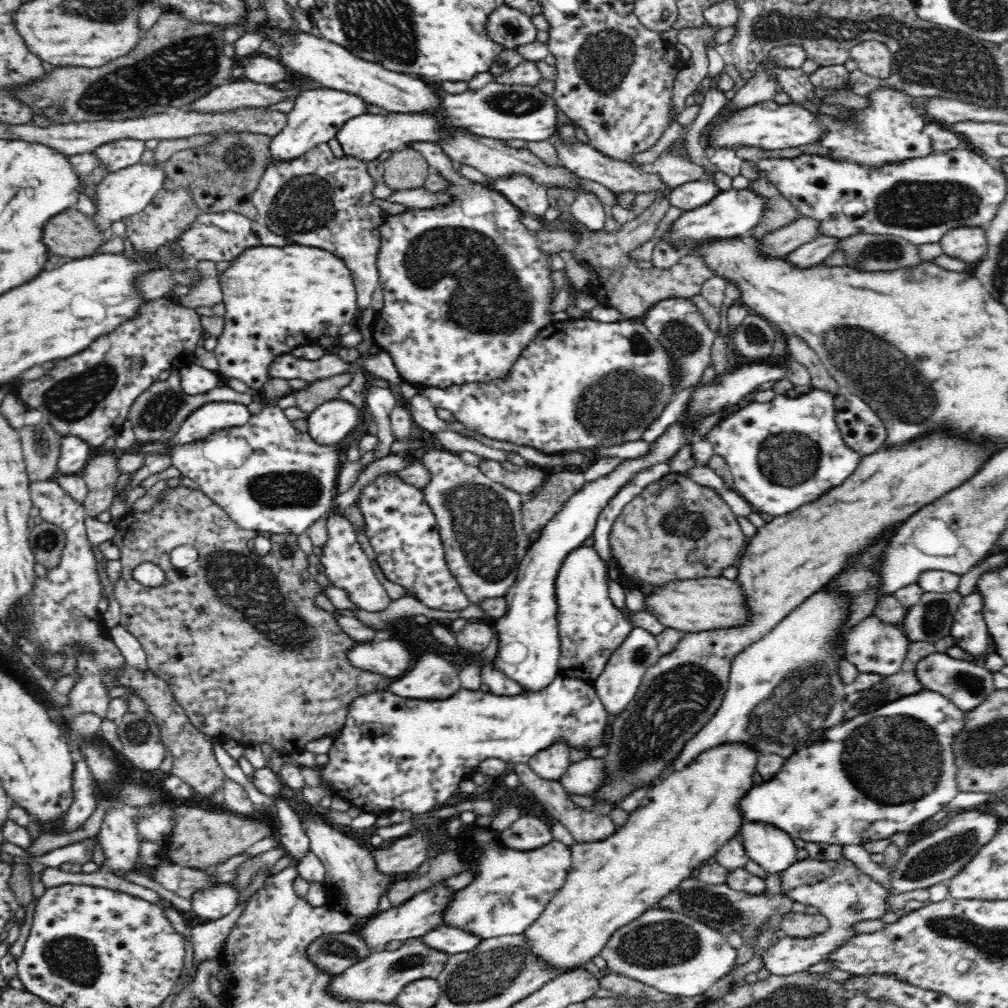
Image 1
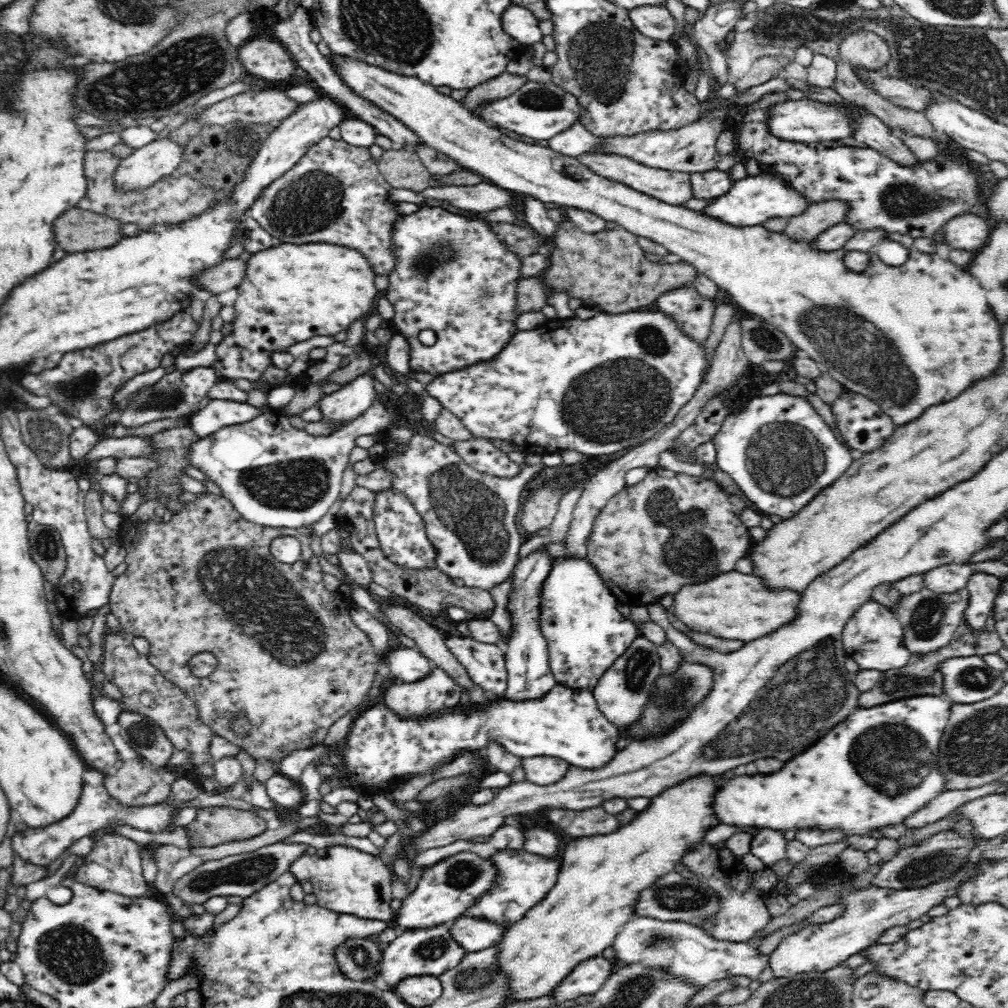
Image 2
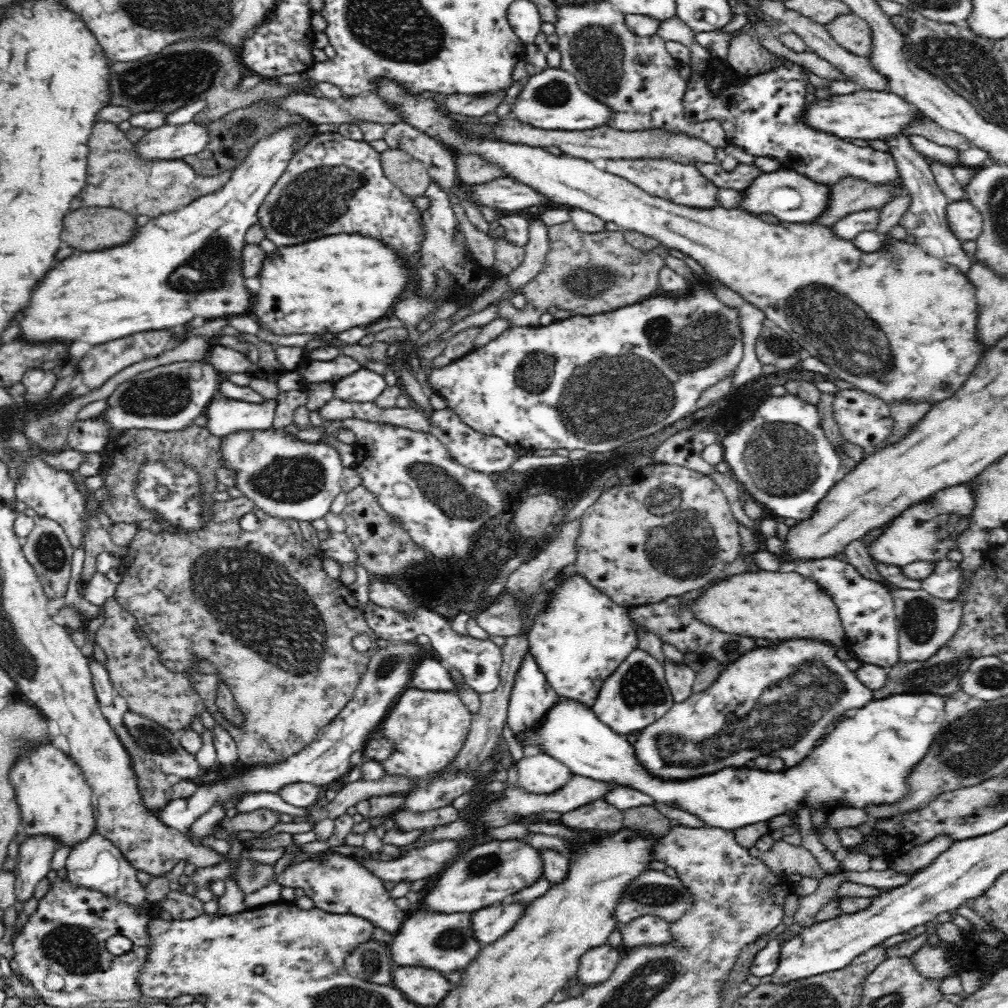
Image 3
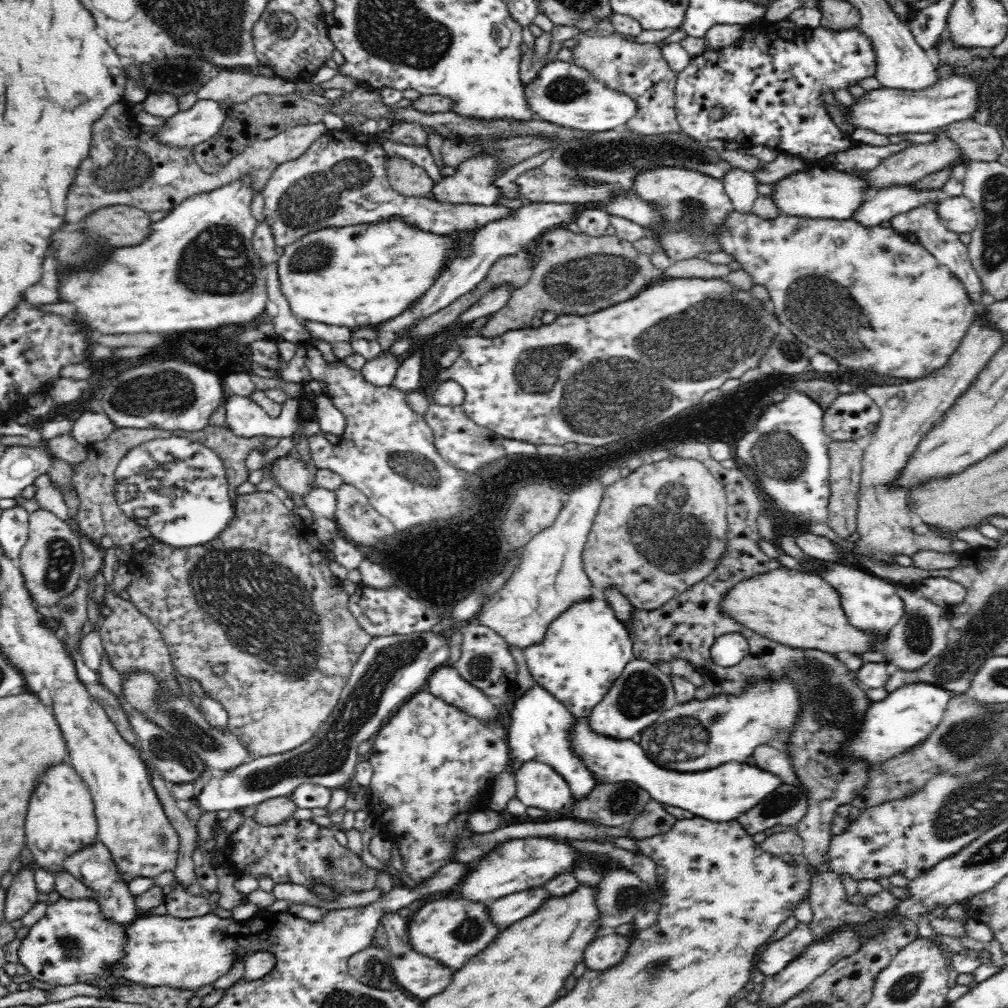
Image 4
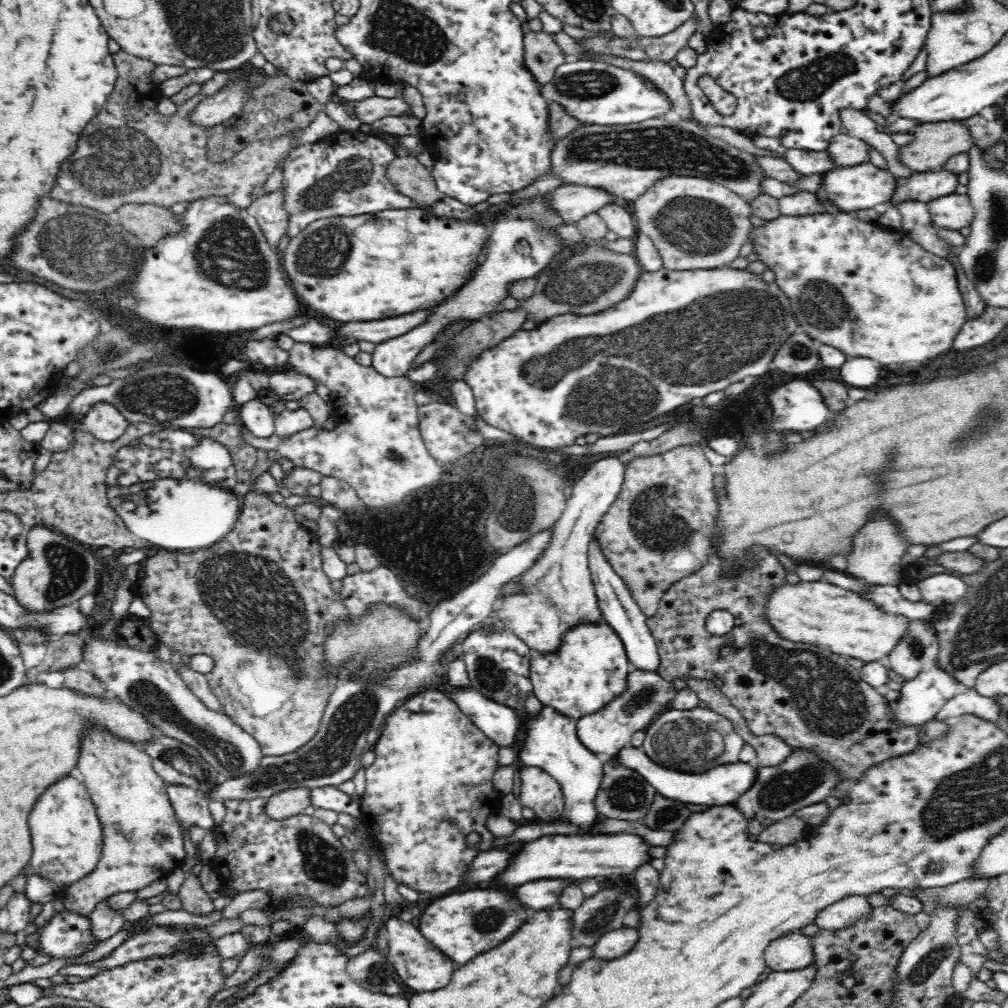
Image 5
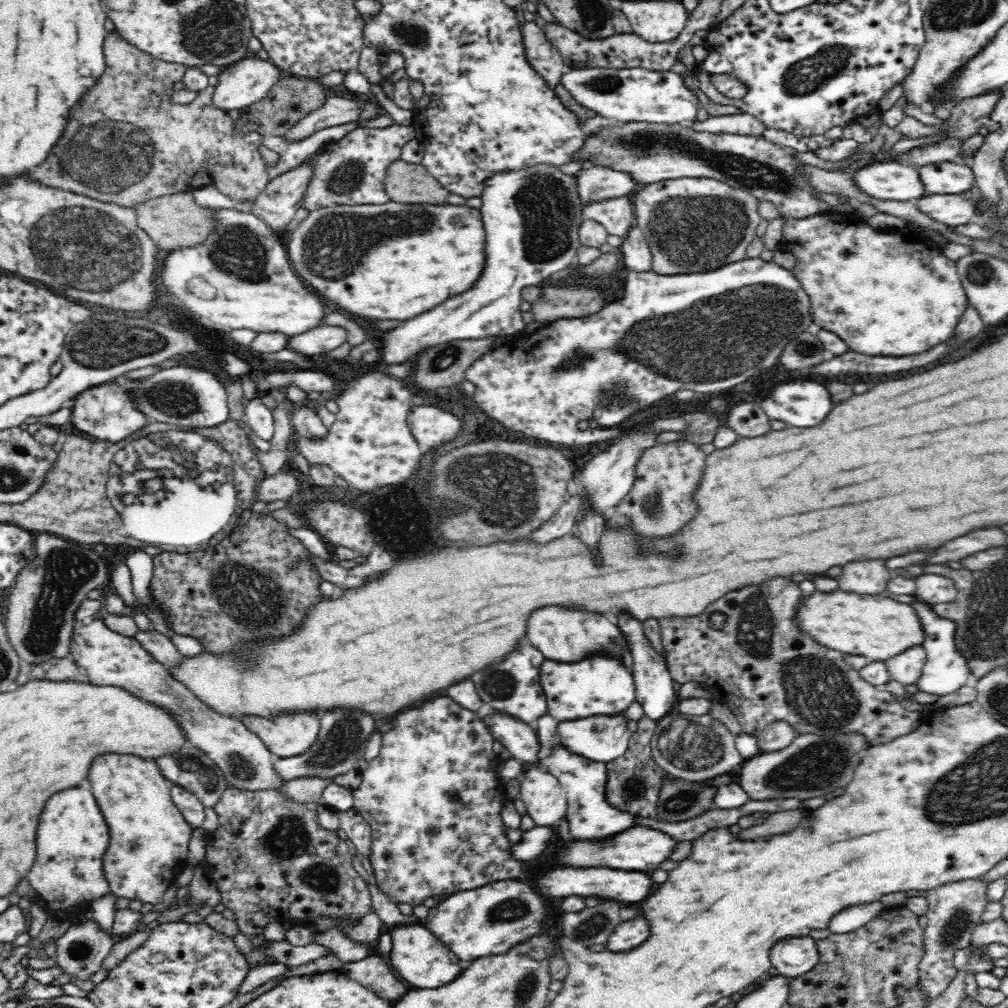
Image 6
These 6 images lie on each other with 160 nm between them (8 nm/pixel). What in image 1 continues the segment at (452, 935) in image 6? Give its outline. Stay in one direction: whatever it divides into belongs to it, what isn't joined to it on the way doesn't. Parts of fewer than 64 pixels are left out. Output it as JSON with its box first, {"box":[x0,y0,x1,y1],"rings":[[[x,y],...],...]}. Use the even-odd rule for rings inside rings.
{"box":[328,938,449,1003],"rings":[[[420,938],[406,941],[398,950],[374,951],[368,958],[352,964],[340,974],[330,975],[328,993],[338,1001],[396,1003],[401,990],[423,978],[436,979],[442,972],[449,954],[424,945]]]}

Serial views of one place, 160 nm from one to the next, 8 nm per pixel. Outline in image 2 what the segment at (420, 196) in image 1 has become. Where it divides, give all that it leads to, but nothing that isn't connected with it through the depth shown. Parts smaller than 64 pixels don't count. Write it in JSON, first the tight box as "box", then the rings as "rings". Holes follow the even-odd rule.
{"box":[418,182,518,214],"rings":[[[489,182],[474,186],[430,186],[421,190],[418,195],[426,200],[432,198],[442,203],[472,214],[487,213],[503,209],[518,203],[513,191],[509,191]]]}

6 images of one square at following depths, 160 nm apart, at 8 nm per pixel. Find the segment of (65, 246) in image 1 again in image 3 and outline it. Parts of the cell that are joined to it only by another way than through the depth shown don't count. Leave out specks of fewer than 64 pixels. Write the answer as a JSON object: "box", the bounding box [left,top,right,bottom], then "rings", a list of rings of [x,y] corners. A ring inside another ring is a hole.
{"box":[62,208,138,251],"rings":[[[82,208],[64,218],[62,240],[72,248],[96,251],[128,242],[138,227],[136,217],[114,208]]]}

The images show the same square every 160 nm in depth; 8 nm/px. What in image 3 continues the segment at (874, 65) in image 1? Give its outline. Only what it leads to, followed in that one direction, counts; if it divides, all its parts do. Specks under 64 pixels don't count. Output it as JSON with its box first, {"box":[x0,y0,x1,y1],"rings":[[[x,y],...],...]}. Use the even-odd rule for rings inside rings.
{"box":[825,13,873,58],"rings":[[[850,13],[826,23],[825,27],[842,48],[849,50],[852,54],[871,58],[873,34],[870,25],[863,18]]]}

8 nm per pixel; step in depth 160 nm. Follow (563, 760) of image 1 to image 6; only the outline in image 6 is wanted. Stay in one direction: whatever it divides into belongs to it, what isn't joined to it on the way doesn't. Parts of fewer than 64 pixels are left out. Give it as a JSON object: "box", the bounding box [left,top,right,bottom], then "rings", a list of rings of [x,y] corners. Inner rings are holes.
{"box":[518,767,566,827],"rings":[[[540,767],[524,772],[518,796],[535,826],[550,827],[565,818],[566,793],[554,775],[542,771]]]}

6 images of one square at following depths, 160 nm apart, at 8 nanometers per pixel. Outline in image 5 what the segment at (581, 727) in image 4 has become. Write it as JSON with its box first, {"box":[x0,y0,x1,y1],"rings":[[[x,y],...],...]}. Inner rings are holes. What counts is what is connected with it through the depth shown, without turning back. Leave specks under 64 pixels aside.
{"box":[611,744,757,808],"rings":[[[628,744],[611,758],[623,768],[628,768],[650,783],[658,795],[686,804],[704,805],[706,808],[726,806],[735,803],[746,791],[749,791],[757,779],[756,764],[736,762],[730,765],[719,765],[702,773],[682,773],[657,766],[643,751],[642,747]]]}

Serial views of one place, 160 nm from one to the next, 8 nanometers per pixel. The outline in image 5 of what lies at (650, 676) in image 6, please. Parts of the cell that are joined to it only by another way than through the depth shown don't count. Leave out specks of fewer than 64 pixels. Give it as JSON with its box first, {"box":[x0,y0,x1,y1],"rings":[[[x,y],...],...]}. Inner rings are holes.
{"box":[588,537,660,672],"rings":[[[593,537],[590,541],[588,554],[589,569],[591,570],[591,577],[604,622],[610,624],[610,627],[622,639],[632,668],[657,672],[660,665],[660,656],[658,655],[656,640],[652,637],[647,626],[646,615],[633,599],[622,578],[616,574],[610,563],[606,561],[606,557],[602,555],[602,551],[596,543],[596,537]]]}

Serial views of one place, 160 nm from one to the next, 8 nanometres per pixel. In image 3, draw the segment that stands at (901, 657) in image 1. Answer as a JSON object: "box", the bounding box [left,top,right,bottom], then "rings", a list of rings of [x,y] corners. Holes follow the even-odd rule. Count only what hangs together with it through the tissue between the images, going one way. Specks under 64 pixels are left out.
{"box":[794,558,900,669],"rings":[[[825,558],[815,561],[798,561],[794,570],[823,586],[839,610],[839,618],[847,637],[847,648],[862,664],[872,664],[882,669],[898,664],[900,642],[898,637],[895,602],[892,587],[864,578],[856,567],[846,560]]]}

